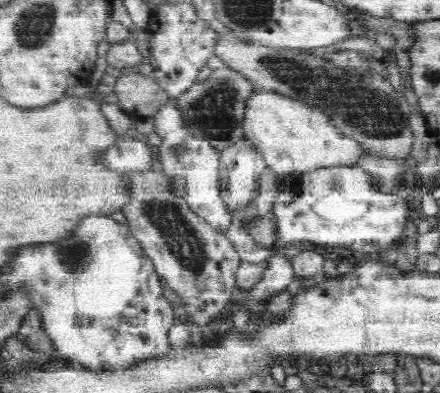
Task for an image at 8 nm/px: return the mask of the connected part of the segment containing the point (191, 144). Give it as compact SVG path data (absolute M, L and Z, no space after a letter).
M168 102L154 116L155 132L162 137L163 142L157 148L159 161L163 164L164 174L170 179L170 191L182 198L190 209L208 221L219 231L226 231L231 225L231 216L226 210L226 204L220 198L218 187L218 150L206 140L196 139L182 130L178 108Z

